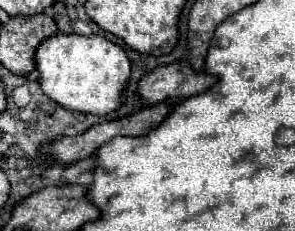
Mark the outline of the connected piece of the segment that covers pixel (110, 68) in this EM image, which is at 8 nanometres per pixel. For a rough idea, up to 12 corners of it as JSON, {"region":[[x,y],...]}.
{"region":[[54,34],[34,56],[38,84],[82,114],[118,108],[130,76],[104,36]]}

